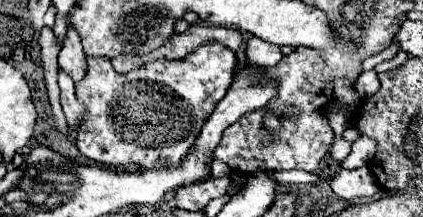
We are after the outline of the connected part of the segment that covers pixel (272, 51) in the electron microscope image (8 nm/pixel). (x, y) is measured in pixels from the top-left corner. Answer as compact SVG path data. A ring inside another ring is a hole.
M250 37L246 41L246 63L248 67L270 67L282 59L282 51L278 45L266 43L258 37Z

